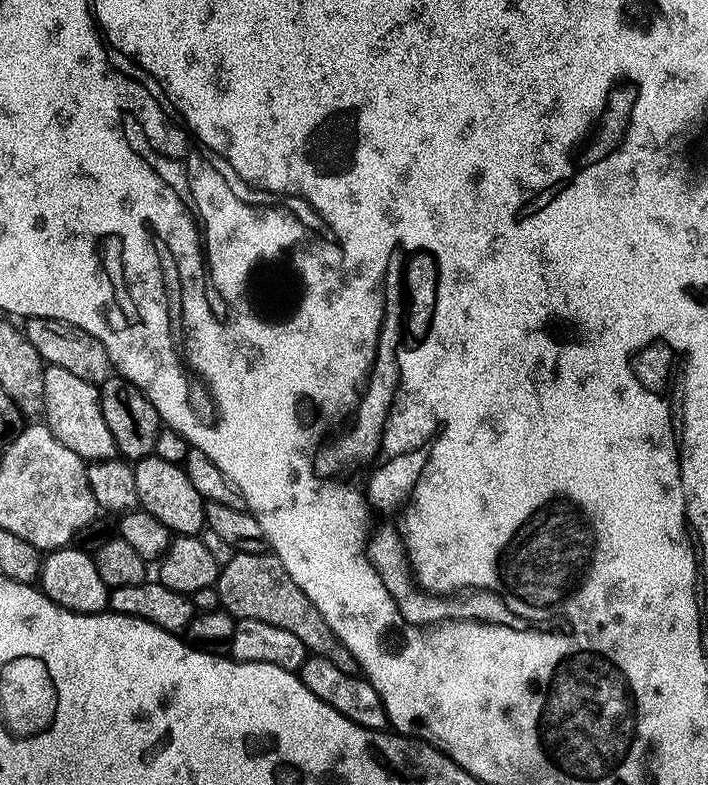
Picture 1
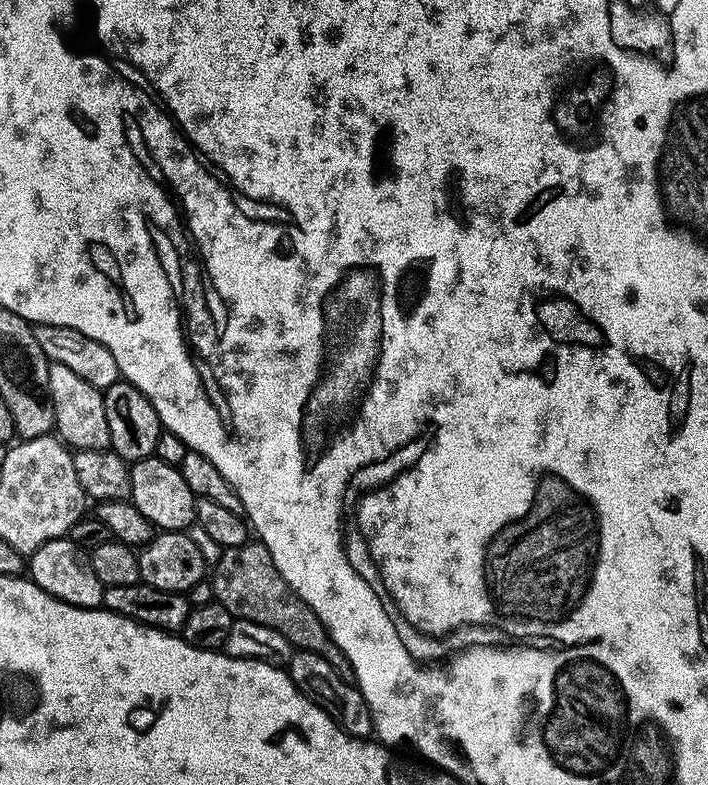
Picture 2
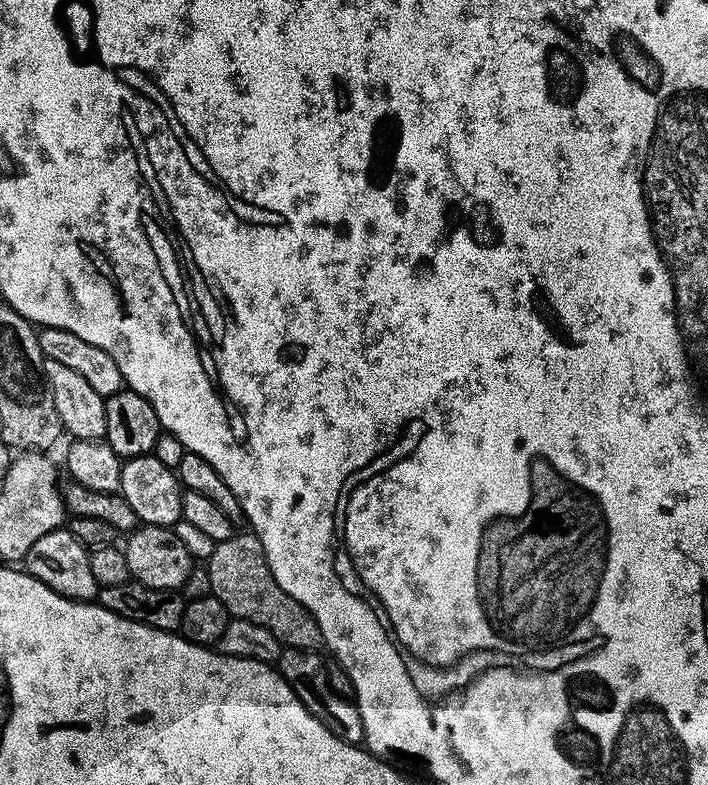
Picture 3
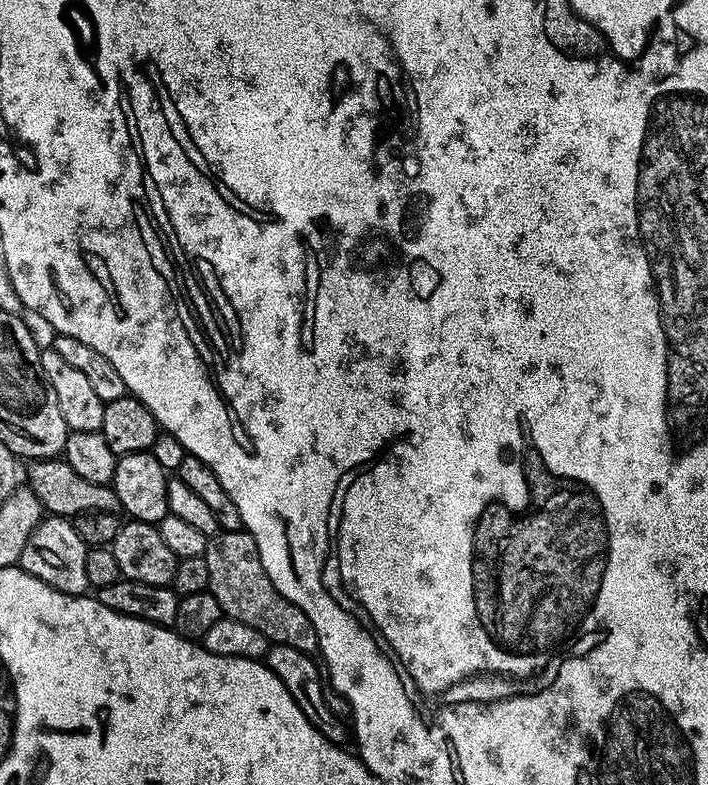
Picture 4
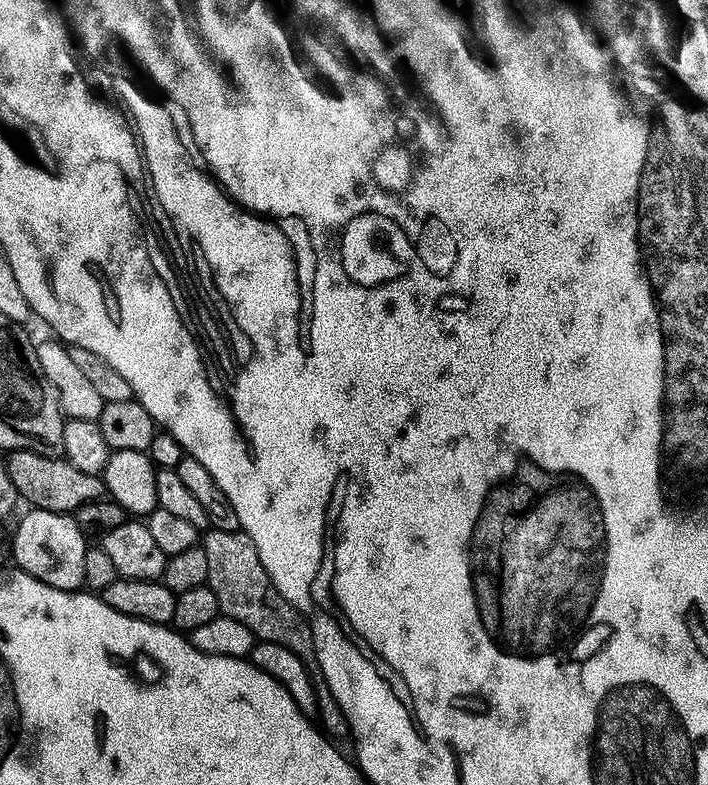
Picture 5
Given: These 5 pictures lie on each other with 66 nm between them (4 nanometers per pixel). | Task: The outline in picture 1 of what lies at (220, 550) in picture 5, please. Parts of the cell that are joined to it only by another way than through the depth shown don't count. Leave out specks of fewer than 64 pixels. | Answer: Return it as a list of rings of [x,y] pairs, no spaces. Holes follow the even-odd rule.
[[[263,552],[233,554],[230,562],[226,562],[221,567],[215,587],[218,590],[221,608],[235,616],[237,620],[270,622],[270,626],[279,626],[282,630],[290,630],[290,634],[296,635],[302,641],[302,646],[306,646],[311,655],[321,656],[334,662],[334,666],[338,666],[338,670],[351,676],[360,672],[358,658],[354,658],[354,654],[350,654],[350,650],[346,650],[346,646],[340,641],[338,634],[334,634],[334,630],[330,630],[326,618],[322,618],[322,614],[318,614],[318,606],[314,606],[314,602],[310,602],[310,598],[306,598],[306,594],[302,594],[302,590],[298,590],[298,582],[294,582],[294,578],[290,578],[290,574],[286,574],[286,566],[282,566],[282,562],[276,556]]]

